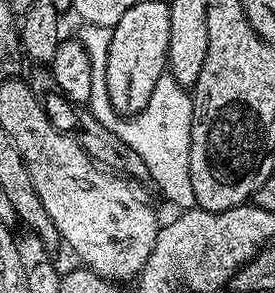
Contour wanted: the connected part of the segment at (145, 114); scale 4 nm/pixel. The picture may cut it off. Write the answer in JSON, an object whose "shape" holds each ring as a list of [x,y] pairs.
{"shape":[[[93,23],[81,26],[78,32],[80,44],[90,53],[90,101],[87,106],[98,117],[98,121],[108,131],[113,131],[142,161],[146,161],[149,180],[160,186],[160,191],[176,206],[176,209],[191,209],[196,206],[194,185],[190,185],[190,157],[188,150],[192,144],[192,100],[189,88],[178,85],[171,73],[164,74],[154,85],[154,93],[150,93],[150,101],[136,115],[121,117],[112,107],[106,89],[106,57],[112,40],[111,30]]]}

